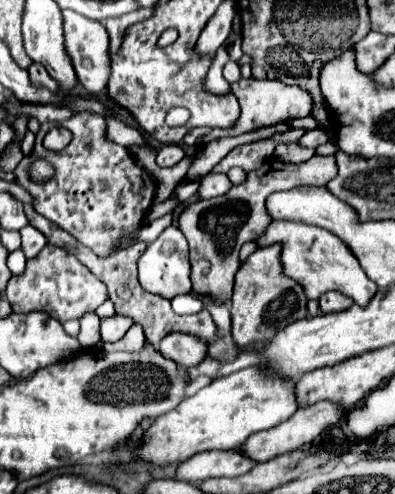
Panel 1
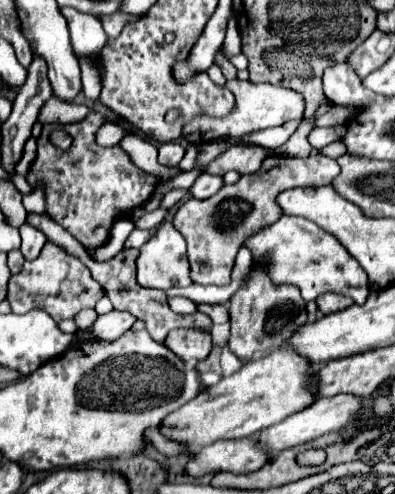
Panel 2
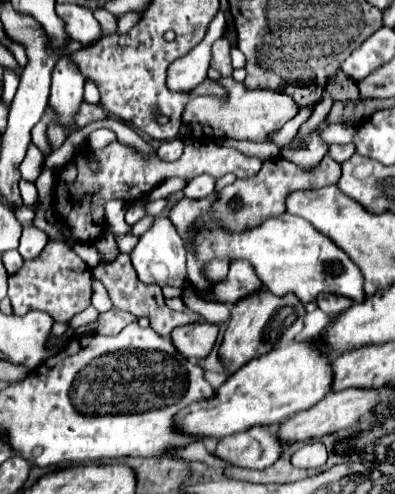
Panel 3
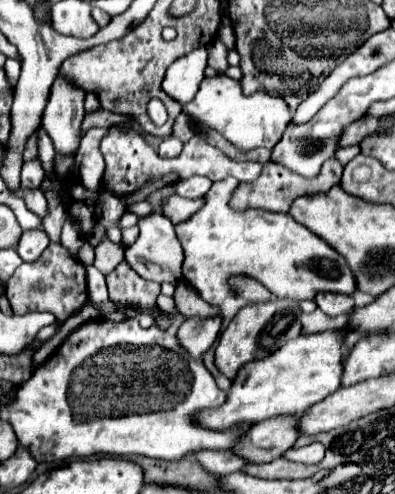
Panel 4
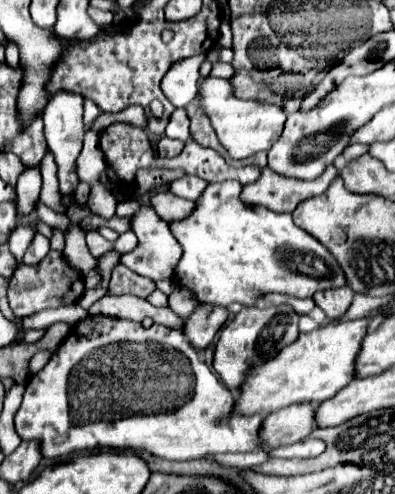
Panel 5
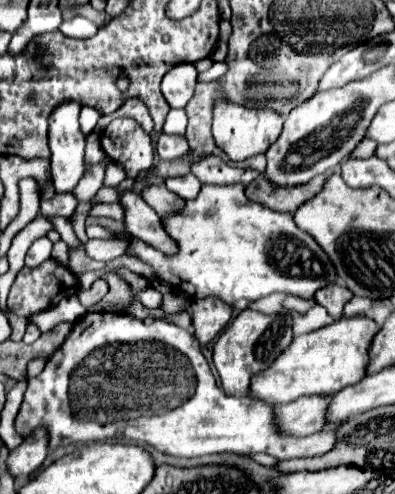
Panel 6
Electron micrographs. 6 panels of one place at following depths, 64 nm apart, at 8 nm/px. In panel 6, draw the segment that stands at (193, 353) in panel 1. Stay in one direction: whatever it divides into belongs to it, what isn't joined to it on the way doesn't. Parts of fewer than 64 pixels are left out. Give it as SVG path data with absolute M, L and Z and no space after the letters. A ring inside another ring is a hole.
M194 300L192 306L194 338L200 346L206 346L232 318L232 306L220 304L220 300Z

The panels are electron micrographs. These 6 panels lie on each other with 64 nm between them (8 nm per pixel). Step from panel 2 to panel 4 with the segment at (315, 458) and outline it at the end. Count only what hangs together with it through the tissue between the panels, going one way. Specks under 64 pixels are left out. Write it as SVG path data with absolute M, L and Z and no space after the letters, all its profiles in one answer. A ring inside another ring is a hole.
M312 442L312 446L302 446L302 448L290 448L284 458L292 460L292 462L300 462L300 464L320 464L320 460L324 458L326 448L320 442Z

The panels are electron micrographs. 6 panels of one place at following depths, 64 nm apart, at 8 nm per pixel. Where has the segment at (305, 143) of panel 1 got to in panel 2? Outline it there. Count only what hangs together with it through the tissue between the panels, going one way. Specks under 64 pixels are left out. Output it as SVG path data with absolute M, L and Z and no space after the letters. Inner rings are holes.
M332 126L332 128L314 128L308 134L308 142L314 150L320 150L322 146L334 142L334 140L342 140L346 128L344 126Z

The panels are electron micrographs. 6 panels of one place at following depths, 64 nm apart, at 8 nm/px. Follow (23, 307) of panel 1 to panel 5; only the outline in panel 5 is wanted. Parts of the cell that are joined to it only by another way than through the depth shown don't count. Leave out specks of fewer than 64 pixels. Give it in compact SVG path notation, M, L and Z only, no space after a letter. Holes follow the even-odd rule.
M50 250L40 264L34 264L34 266L20 264L14 276L10 278L10 286L8 286L10 308L20 318L46 310L46 308L72 306L82 298L82 294L84 294L84 276L66 262L64 254L56 250Z

